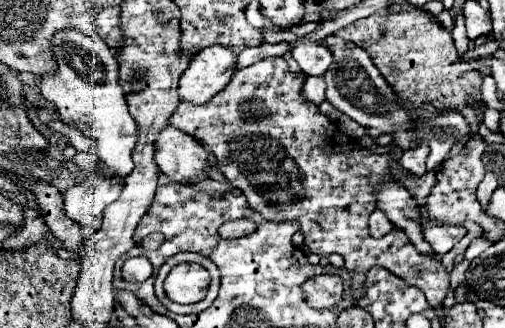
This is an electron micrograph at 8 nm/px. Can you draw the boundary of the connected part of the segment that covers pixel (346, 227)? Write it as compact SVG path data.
M264 58L264 60L260 60L260 62L256 62L256 64L248 66L248 68L238 70L238 72L234 74L232 82L230 82L224 90L220 90L220 94L216 94L212 100L208 100L206 104L202 104L202 106L192 106L190 102L180 102L180 106L176 108L176 112L174 112L172 118L170 118L170 124L172 124L174 128L190 134L190 136L196 138L198 142L202 142L206 148L210 148L210 150L216 148L218 164L222 164L222 166L226 168L224 172L226 172L228 176L230 176L230 166L228 166L228 164L232 164L232 178L230 178L230 180L232 180L232 186L244 192L244 196L248 198L250 208L256 210L258 214L262 214L262 218L272 220L272 222L298 220L300 226L302 226L302 232L304 232L304 244L310 248L310 252L314 252L314 254L318 254L318 256L340 254L340 256L344 258L344 262L346 262L346 268L348 268L350 272L356 272L358 280L362 280L362 288L352 288L352 294L354 294L356 300L358 300L358 298L362 296L362 292L364 292L366 272L368 272L372 266L382 266L382 268L386 268L386 270L392 270L396 276L400 276L400 278L402 278L404 282L408 282L410 286L418 286L418 288L424 292L424 296L426 296L426 300L430 302L432 308L438 306L438 304L442 304L442 300L446 298L446 292L450 290L450 282L448 282L448 272L442 268L442 264L440 264L438 258L434 260L434 258L430 258L430 256L418 254L418 250L410 244L410 240L406 238L406 234L400 229L395 228L390 234L386 234L386 236L380 238L380 240L370 238L370 234L368 234L368 214L372 214L372 210L376 208L376 194L372 194L372 190L376 190L376 182L380 182L382 176L384 176L384 178L396 178L396 182L400 182L400 178L398 178L394 172L390 172L390 160L392 160L392 156L390 156L390 154L376 154L374 150L358 144L356 140L352 140L352 138L348 138L348 136L344 136L344 134L338 130L336 122L332 122L332 120L328 122L328 118L326 118L324 114L320 114L318 106L312 104L312 102L308 102L308 100L302 96L304 80L306 80L306 74L304 74L304 72L290 72L284 58Z

